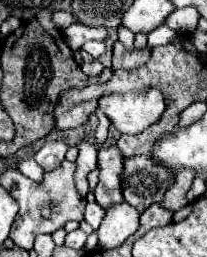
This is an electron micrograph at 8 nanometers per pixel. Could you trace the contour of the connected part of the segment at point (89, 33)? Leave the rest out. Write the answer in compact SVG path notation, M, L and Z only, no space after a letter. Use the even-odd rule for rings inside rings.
M74 23L63 31L63 38L72 51L80 50L82 45L89 40L104 41L108 31L104 27L87 27L81 23Z

